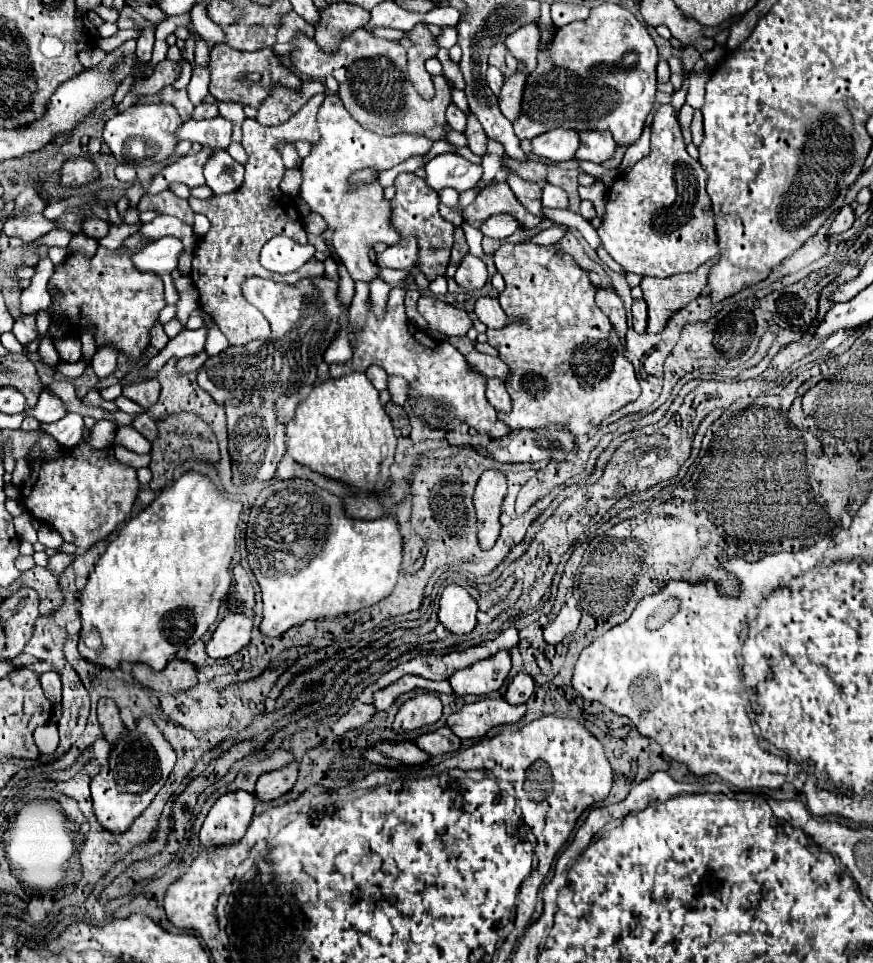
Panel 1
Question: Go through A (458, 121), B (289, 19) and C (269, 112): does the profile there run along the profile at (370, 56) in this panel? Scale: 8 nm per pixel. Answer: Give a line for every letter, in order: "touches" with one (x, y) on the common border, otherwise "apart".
A: touches (444, 114)
B: touches (300, 31)
C: touches (313, 79)

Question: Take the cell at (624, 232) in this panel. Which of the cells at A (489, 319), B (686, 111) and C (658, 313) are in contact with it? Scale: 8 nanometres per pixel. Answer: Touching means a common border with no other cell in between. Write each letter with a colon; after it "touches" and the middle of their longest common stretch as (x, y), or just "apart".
A: apart
B: touches (681, 131)
C: touches (679, 273)

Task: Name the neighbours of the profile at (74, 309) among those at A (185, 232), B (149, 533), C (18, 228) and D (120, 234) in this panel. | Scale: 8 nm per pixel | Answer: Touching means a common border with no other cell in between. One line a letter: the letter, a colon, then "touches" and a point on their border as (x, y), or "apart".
A: touches (130, 246)
B: apart
C: apart
D: touches (110, 249)

